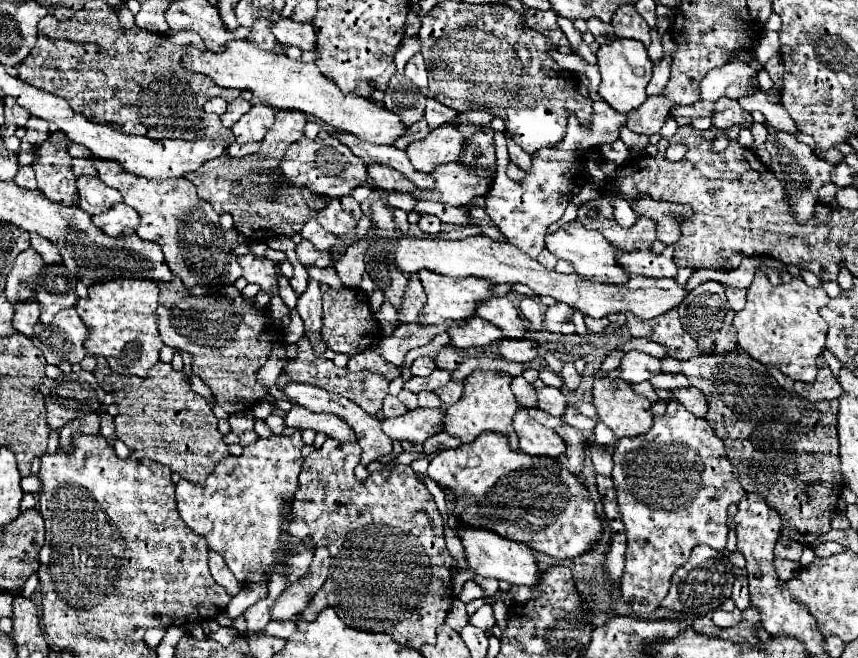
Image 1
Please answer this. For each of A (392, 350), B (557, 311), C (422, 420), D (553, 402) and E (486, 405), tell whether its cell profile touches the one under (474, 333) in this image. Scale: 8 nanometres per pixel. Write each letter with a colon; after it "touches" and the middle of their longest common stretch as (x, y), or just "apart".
A: touches (460, 325)
B: apart
C: apart
D: apart
E: apart

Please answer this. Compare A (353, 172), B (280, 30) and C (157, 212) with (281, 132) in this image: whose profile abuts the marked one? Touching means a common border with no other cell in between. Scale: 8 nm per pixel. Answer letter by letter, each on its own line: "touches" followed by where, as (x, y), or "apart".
A: touches (284, 177)
B: apart
C: touches (200, 197)

